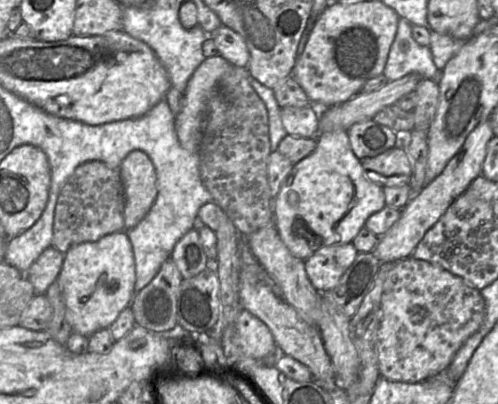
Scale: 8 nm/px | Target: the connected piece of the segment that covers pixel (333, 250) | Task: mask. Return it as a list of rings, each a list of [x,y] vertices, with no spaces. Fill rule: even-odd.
[[[353,243],[324,246],[305,260],[305,270],[313,287],[321,293],[335,288],[358,255]]]

